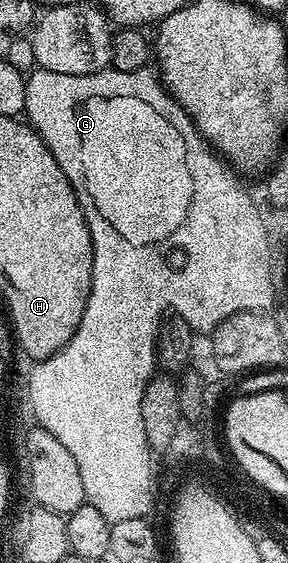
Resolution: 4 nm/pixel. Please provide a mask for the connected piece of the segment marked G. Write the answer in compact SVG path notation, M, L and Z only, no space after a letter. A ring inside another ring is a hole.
M35 69L32 75L26 76L25 87L25 119L35 132L45 141L45 145L53 153L57 165L65 173L69 185L75 191L77 201L85 213L87 227L91 230L93 241L93 277L91 278L91 292L87 298L87 308L73 333L73 337L55 355L48 359L36 362L39 372L31 378L31 399L37 405L42 430L53 433L57 441L69 441L69 446L75 449L73 461L77 461L77 469L81 469L81 481L83 494L86 502L93 504L112 523L117 521L129 521L140 519L140 516L151 502L150 475L148 475L147 447L144 447L144 427L137 423L125 423L125 417L129 413L129 395L143 389L143 381L151 382L157 375L157 355L154 350L135 351L135 335L155 335L155 326L159 310L164 307L178 308L183 312L191 323L196 327L211 327L212 323L219 322L227 312L241 313L249 307L262 307L271 299L271 283L268 282L267 262L264 258L264 235L259 219L251 208L251 203L244 198L243 192L235 186L235 180L231 175L220 167L218 159L208 154L207 148L203 147L199 139L196 139L193 130L193 121L183 110L176 110L168 99L164 98L163 92L166 87L150 70L141 71L117 71L108 69L89 73L88 75L70 75L69 73L53 73ZM113 95L137 95L139 99L151 103L167 121L173 125L173 135L167 135L167 127L159 127L159 119L151 119L151 111L143 111L143 103L109 103ZM175 135L181 135L187 139L187 151L183 151L183 159L175 159Z

